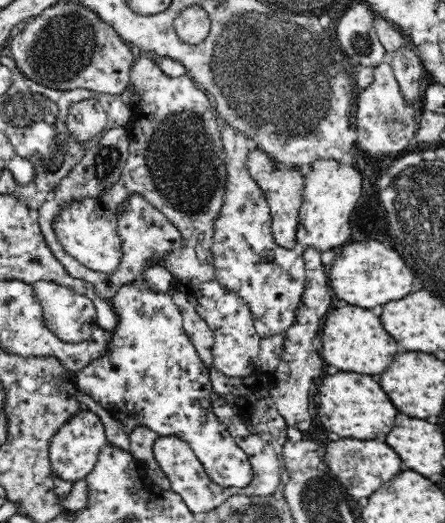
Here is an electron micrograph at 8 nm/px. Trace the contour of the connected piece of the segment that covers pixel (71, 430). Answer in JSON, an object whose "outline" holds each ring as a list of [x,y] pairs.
{"outline":[[[83,408],[80,412],[74,414],[67,424],[57,430],[51,438],[49,448],[49,458],[54,476],[73,483],[76,480],[85,479],[86,474],[90,474],[91,468],[98,460],[98,454],[108,444],[103,424],[98,415]]]}

